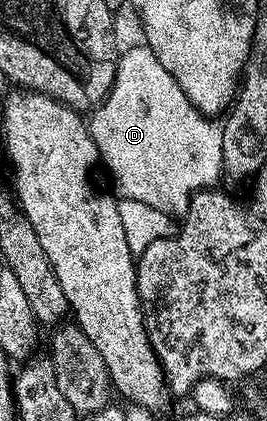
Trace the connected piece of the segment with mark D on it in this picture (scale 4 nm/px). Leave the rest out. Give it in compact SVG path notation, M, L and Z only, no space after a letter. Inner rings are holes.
M139 46L139 48L130 48L127 52L125 49L119 55L118 73L110 93L97 108L93 109L91 116L94 117L89 117L88 120L90 133L98 147L101 163L103 165L106 163L106 168L114 179L113 191L121 199L144 202L148 206L153 206L155 210L164 210L164 214L182 218L190 209L192 198L198 193L196 184L205 189L207 186L217 185L214 183L217 182L218 176L223 175L224 138L221 123L217 119L203 116L199 108L192 106L184 90L180 90L176 78L172 78L172 74L168 74L168 70L160 66L151 48ZM168 100L170 104L174 102L174 106L178 106L174 108L174 112L178 110L178 114L182 114L186 122L184 126L188 128L186 130L188 138L182 144L184 148L178 142L178 148L174 148L176 152L166 152L166 102Z

